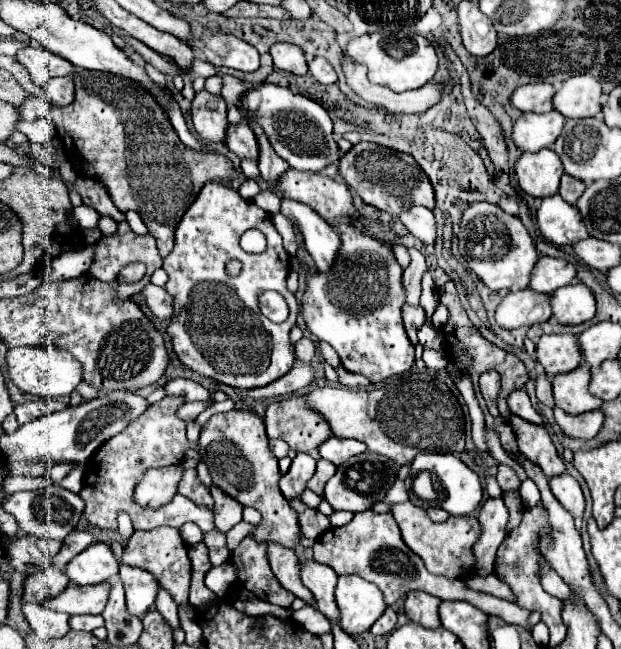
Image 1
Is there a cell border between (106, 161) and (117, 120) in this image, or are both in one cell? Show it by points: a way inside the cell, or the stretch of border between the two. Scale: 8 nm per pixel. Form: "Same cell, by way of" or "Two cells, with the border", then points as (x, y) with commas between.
Same cell, by way of (111, 128)

